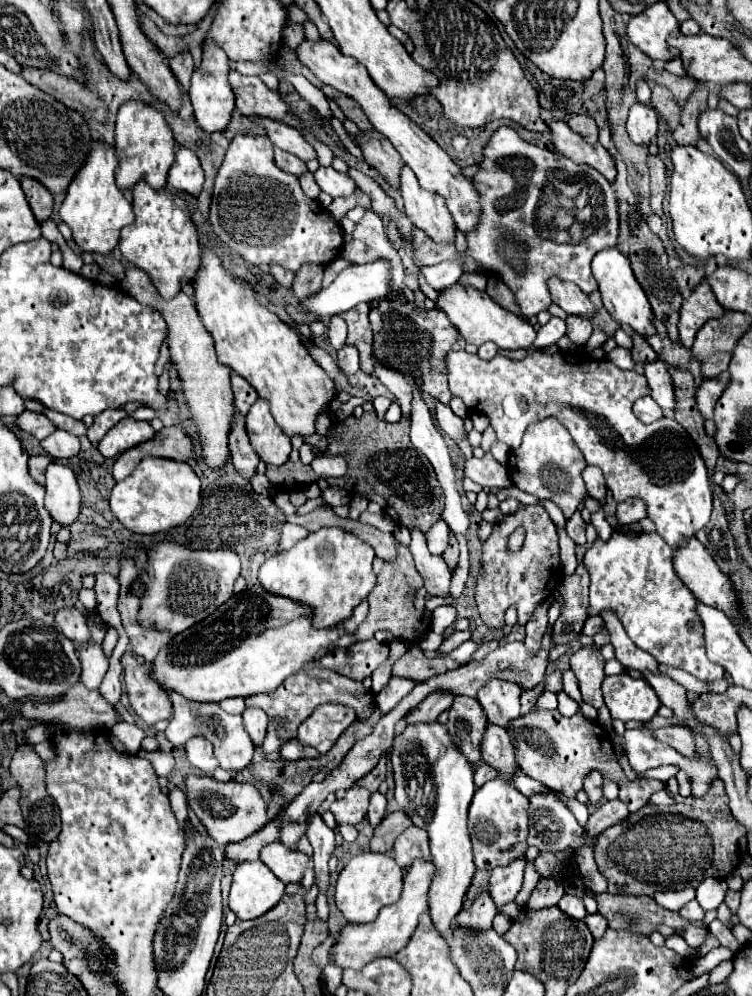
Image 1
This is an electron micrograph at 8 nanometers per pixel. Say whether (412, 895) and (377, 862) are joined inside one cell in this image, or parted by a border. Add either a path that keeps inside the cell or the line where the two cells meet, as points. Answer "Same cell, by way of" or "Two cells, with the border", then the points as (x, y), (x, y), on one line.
Two cells, with the border (349, 923), (372, 923), (383, 907), (396, 903), (402, 893), (402, 880), (405, 871)

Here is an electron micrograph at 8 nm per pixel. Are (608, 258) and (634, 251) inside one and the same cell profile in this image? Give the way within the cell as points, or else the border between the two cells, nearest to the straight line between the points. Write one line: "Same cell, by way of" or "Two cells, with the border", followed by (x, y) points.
Two cells, with the border (617, 246), (619, 251), (622, 251), (623, 255), (629, 259), (637, 281), (647, 294), (654, 318)

